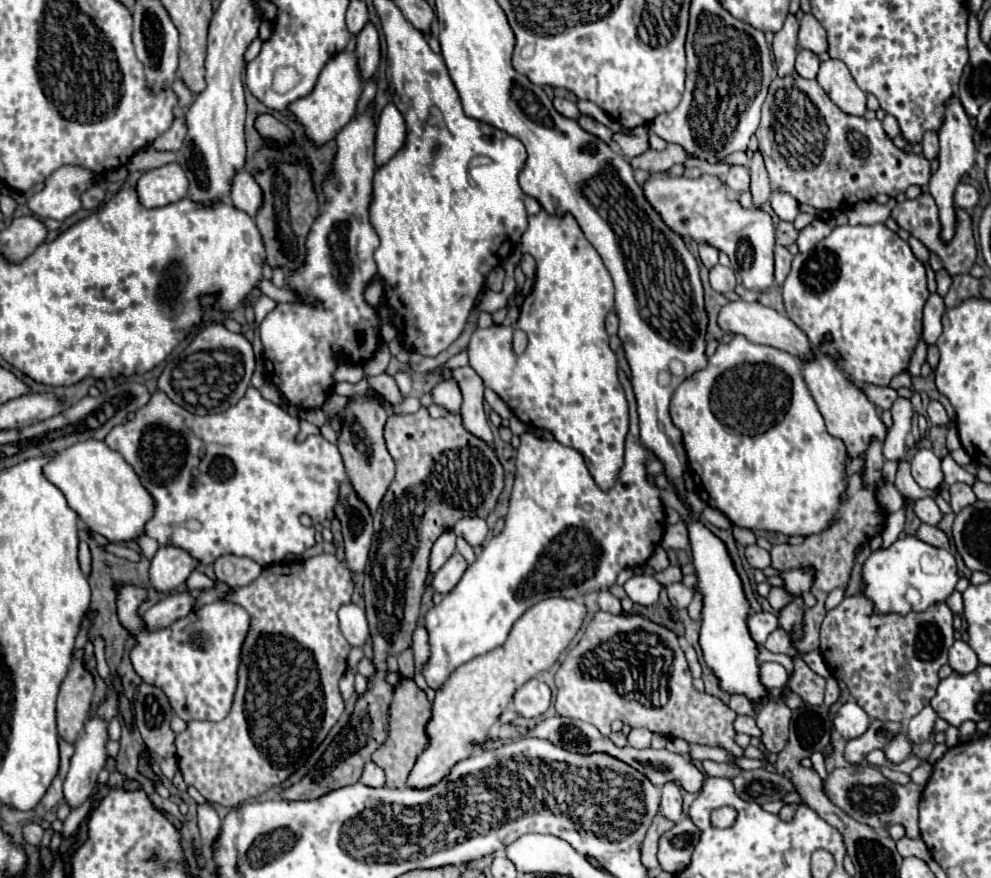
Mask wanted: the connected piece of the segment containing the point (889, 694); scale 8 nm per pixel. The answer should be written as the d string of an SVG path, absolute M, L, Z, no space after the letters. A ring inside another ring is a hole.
M863 596L843 598L843 602L827 612L821 624L821 656L829 668L829 672L845 682L855 702L869 714L869 718L877 720L897 720L907 724L909 718L917 716L937 694L939 686L939 668L947 664L947 652L953 646L953 612L947 604L937 604L925 610L925 614L907 614L901 618L899 614L887 614L885 618L877 618L871 614L871 602Z

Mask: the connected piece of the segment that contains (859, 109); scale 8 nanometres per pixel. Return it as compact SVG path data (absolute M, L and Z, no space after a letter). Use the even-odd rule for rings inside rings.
M829 58L827 62L821 62L819 74L817 74L819 86L827 92L827 96L847 114L863 116L867 110L867 96L865 92L855 84L853 76L849 74L847 66L841 60Z

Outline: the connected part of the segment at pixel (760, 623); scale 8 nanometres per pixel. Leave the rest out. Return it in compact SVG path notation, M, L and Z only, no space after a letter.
M759 612L759 614L751 614L747 622L749 622L751 638L753 638L757 644L763 644L763 642L765 642L765 638L767 638L775 628L779 628L777 616L775 616L773 612Z

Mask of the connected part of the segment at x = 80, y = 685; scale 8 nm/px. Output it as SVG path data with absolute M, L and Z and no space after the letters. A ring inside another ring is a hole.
M75 650L71 668L61 682L57 696L57 730L67 742L75 742L83 730L89 718L93 690L95 678L83 664L83 650Z

